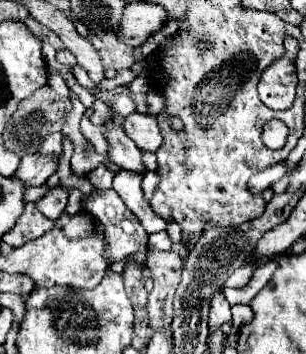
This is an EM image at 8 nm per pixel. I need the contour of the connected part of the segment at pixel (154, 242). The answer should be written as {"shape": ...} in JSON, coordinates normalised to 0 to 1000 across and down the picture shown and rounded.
{"shape":[[[520,653],[520,658],[500,658],[487,664],[487,692],[500,703],[520,703],[520,709],[552,709],[565,698],[565,681],[559,669],[546,664],[546,653]]]}

